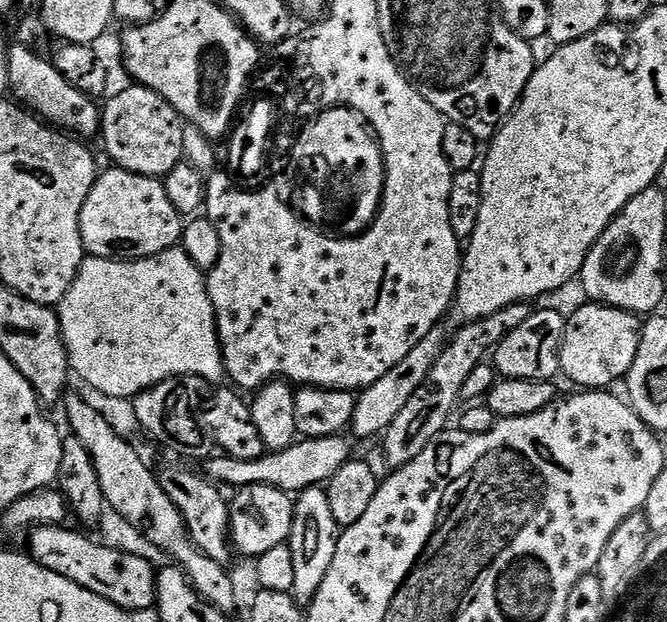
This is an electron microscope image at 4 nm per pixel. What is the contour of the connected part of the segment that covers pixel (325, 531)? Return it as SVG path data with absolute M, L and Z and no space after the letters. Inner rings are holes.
M317 486L299 493L295 501L290 547L294 554L294 586L291 595L297 601L308 602L315 596L318 586L322 586L322 578L330 570L330 562L334 562L334 550L338 539L338 526L334 522L334 514L330 514L330 502L327 491Z

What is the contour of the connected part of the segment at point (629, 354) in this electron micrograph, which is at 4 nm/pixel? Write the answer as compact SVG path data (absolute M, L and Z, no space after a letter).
M584 302L567 321L560 351L561 373L568 375L580 390L608 390L615 380L623 381L638 354L641 317L599 302Z

